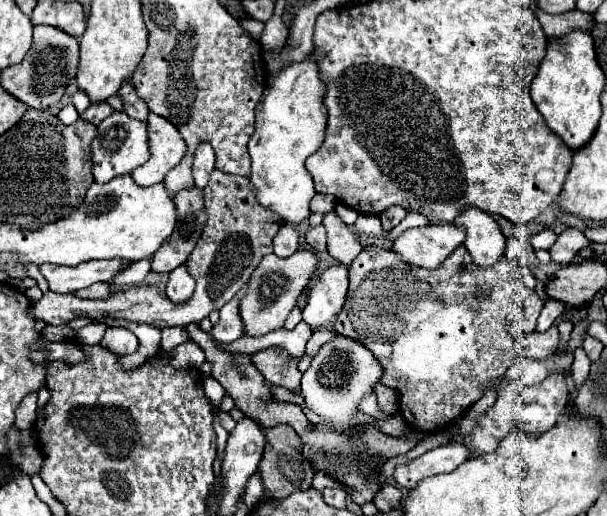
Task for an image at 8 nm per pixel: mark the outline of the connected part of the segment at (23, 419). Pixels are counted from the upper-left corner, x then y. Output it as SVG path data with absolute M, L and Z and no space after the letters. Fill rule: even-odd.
M28 394L24 400L22 400L22 406L18 406L18 414L16 414L16 428L24 430L32 430L34 422L36 422L36 416L38 416L38 406L36 406L36 394Z

